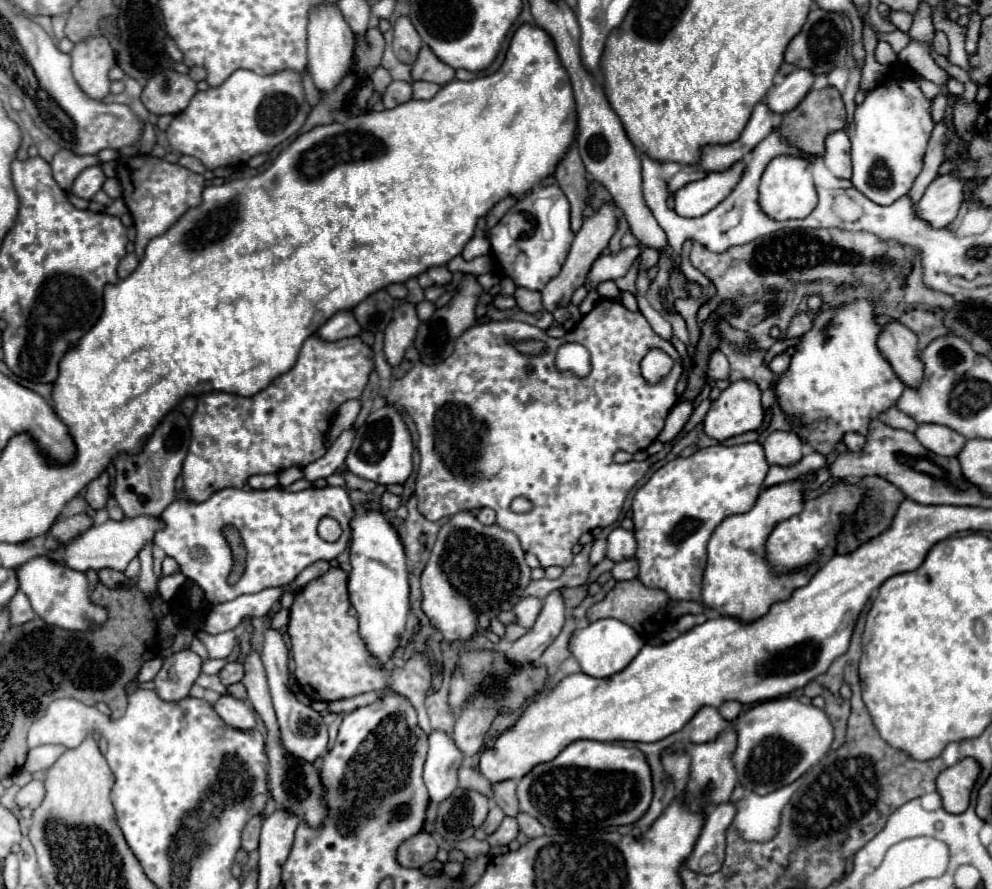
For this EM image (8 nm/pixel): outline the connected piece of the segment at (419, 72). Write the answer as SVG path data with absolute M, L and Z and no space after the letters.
M423 44L417 62L413 64L413 80L427 80L435 82L439 86L451 82L455 78L455 70L451 66L445 66L429 46Z

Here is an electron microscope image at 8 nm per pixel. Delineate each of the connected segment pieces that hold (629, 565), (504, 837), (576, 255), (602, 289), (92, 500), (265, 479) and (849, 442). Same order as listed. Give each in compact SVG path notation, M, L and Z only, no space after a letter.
M631 558L631 560L623 560L623 562L615 562L611 574L615 580L633 580L633 578L637 578L637 570L639 570L637 560Z
M505 818L501 822L501 826L487 838L487 842L495 848L495 846L507 846L511 840L517 838L517 832L519 832L519 826L517 826L517 820L515 818Z
M605 204L601 210L593 212L589 218L585 218L581 230L577 232L577 236L575 236L575 240L573 240L573 244L571 244L571 250L569 250L569 254L567 254L567 260L565 260L561 272L559 272L555 278L551 278L549 284L547 284L547 286L543 288L543 292L541 292L541 300L543 300L543 308L545 308L545 310L553 312L553 310L559 308L559 306L569 306L573 292L575 292L579 286L585 284L591 264L593 264L595 258L607 248L607 244L609 244L611 236L615 234L615 230L617 230L617 218L615 218L615 206L613 206L613 204Z
M608 280L599 284L597 287L597 292L600 297L611 299L617 297L620 290L617 288L614 281Z
M101 472L95 480L89 482L85 498L93 510L105 508L105 502L109 498L109 474L107 472Z
M265 474L265 476L253 476L247 480L249 486L253 490L269 490L269 488L275 488L277 486L277 476L275 474Z
M857 432L845 434L845 436L843 436L843 442L845 442L845 446L847 446L849 450L853 450L853 452L857 452L857 450L861 450L861 448L865 446L863 434L857 434Z

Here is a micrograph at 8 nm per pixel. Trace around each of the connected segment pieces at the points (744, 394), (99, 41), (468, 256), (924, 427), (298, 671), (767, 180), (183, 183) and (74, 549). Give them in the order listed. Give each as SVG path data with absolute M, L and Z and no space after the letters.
M751 380L731 382L711 404L705 416L705 432L715 440L727 440L763 424L761 390Z
M91 36L75 44L71 50L73 76L83 92L95 100L109 94L109 70L117 64L115 50L105 36Z
M473 236L473 238L467 242L465 250L463 250L463 258L465 258L465 260L473 260L473 258L483 256L483 254L489 254L489 252L491 252L489 240L483 238L483 236Z
M921 424L915 436L927 450L933 450L935 454L941 454L941 456L957 456L967 442L955 430L939 424Z
M331 568L327 574L309 582L305 588L301 588L301 592L295 594L289 618L289 636L295 658L295 678L303 694L307 694L311 700L333 702L391 688L411 700L417 710L421 730L429 734L431 726L423 702L431 690L431 668L425 654L417 652L403 668L395 668L393 674L389 674L369 656L357 628L357 618L351 612L347 594L347 574L341 568Z
M779 156L769 162L759 184L759 206L773 220L803 220L817 206L811 164L805 158Z
M151 156L121 158L117 162L117 176L123 188L123 200L137 228L135 254L139 258L151 238L161 236L181 214L185 214L185 210L189 210L189 206L197 206L197 202L201 202L201 190L205 188L205 178L201 174L195 174L179 164L171 164L165 158Z
M137 516L137 518L123 518L123 520L107 520L103 524L93 524L89 530L73 538L73 542L67 542L57 550L49 550L45 556L53 558L55 562L65 562L65 566L77 572L101 570L101 568L125 570L127 564L139 554L139 550L153 542L157 530L161 530L161 518Z

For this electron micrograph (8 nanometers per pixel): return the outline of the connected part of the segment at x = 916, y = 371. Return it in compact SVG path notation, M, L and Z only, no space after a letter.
M893 320L881 328L877 336L877 348L881 356L893 366L893 372L911 388L917 388L923 378L923 364L917 358L917 336L903 326L901 322Z

